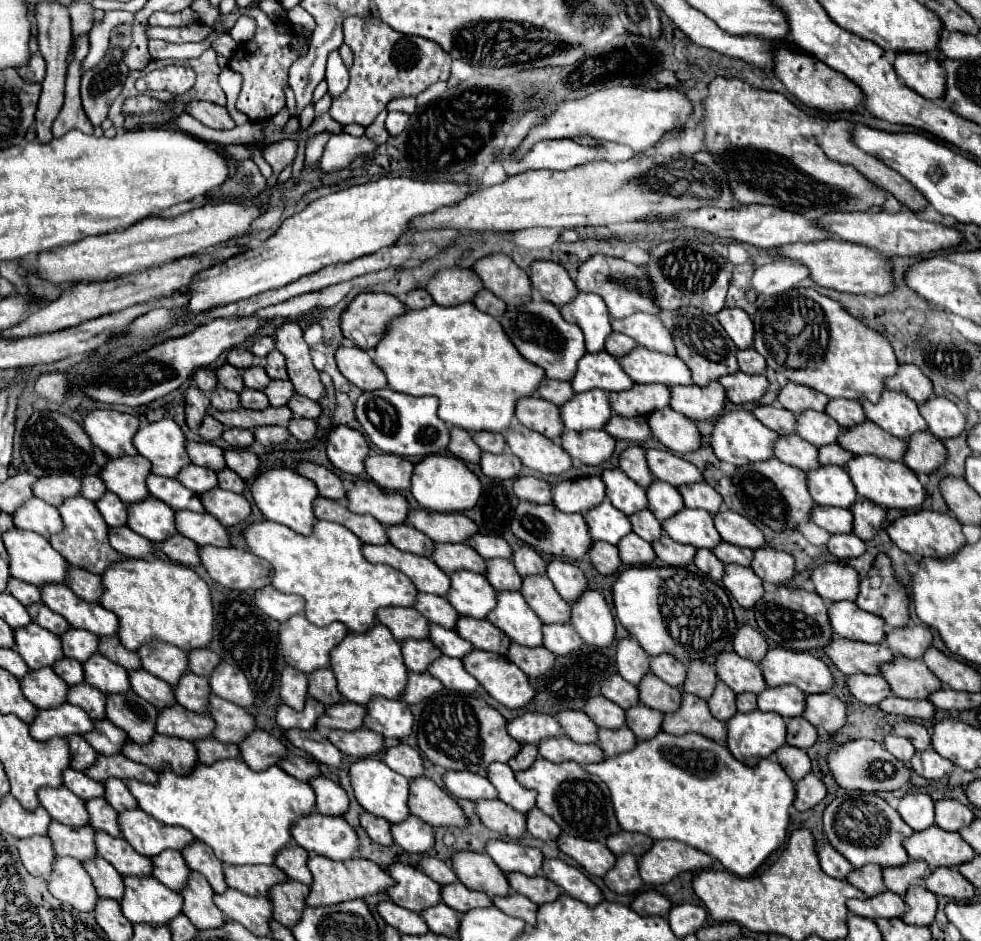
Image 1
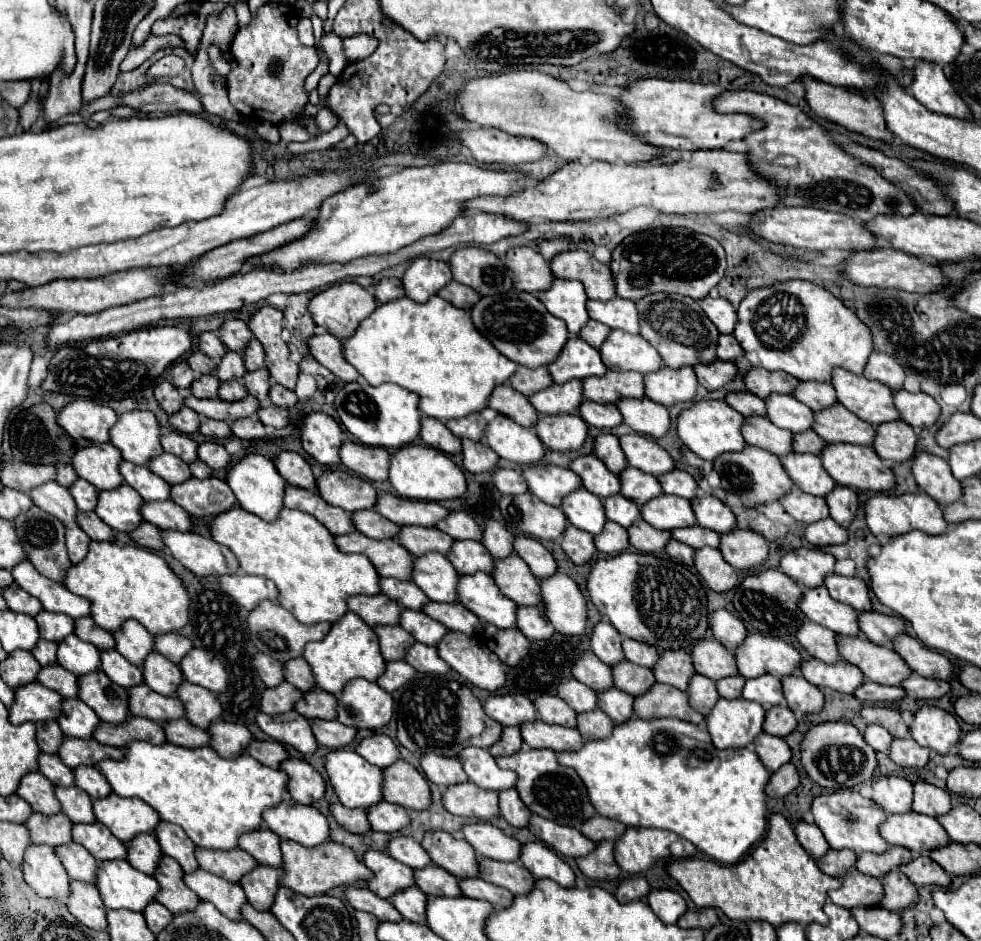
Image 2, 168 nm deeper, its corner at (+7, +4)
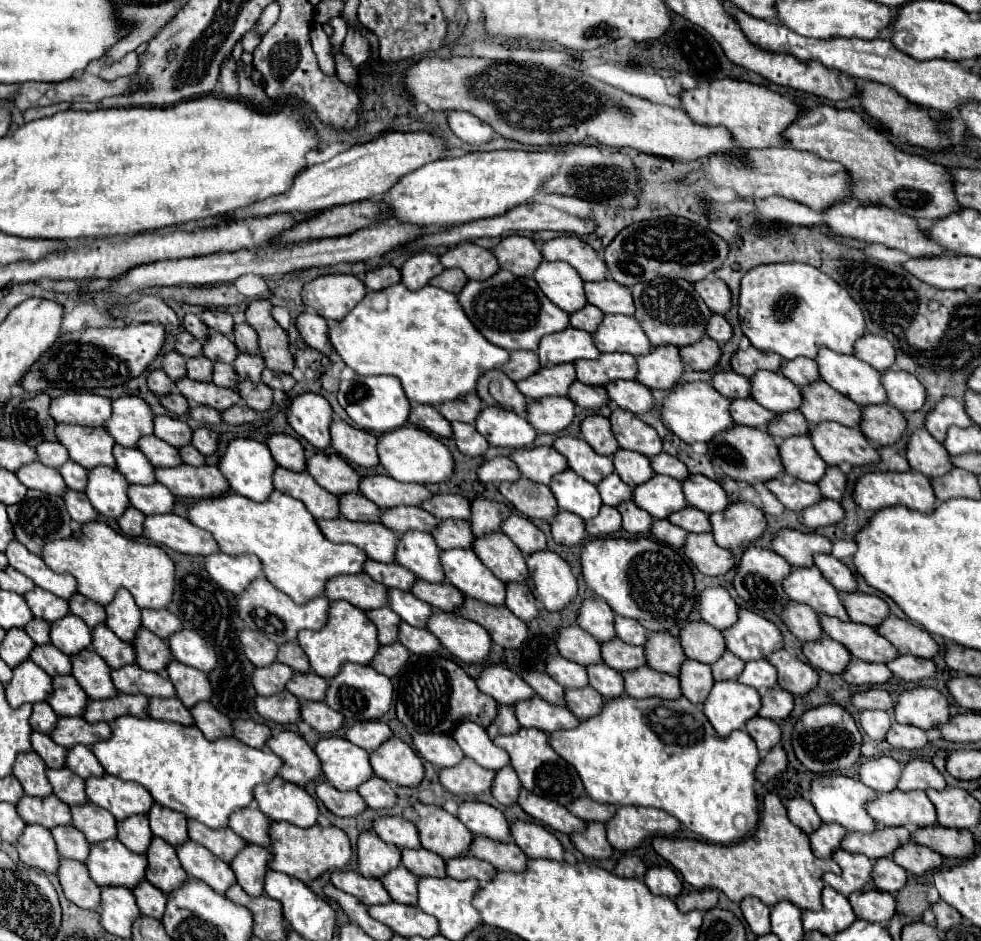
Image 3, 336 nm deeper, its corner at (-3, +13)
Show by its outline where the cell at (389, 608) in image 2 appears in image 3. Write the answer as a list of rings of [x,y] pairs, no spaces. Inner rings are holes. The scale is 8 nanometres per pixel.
[[[351,574],[351,576],[333,576],[325,584],[327,600],[345,600],[361,610],[373,610],[387,604],[387,588],[377,584],[369,576]]]

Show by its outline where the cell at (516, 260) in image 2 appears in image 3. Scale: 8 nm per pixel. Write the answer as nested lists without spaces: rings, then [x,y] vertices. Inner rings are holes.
[[[507,236],[491,250],[503,270],[515,276],[529,276],[535,272],[537,264],[543,262],[541,252],[535,248],[533,240],[525,236]]]

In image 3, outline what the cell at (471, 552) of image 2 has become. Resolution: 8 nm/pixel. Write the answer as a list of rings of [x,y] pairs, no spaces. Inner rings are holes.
[[[439,520],[439,524],[433,528],[431,534],[441,550],[471,548],[475,538],[471,534],[467,520]]]

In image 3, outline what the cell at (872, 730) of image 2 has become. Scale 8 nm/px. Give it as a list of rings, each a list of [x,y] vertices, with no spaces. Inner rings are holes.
[[[863,710],[859,714],[863,732],[873,740],[883,740],[887,728],[891,726],[891,714],[883,710]]]

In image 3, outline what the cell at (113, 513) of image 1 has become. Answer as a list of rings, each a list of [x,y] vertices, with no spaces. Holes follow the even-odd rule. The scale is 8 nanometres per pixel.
[[[67,460],[67,462],[59,468],[59,474],[63,476],[63,480],[65,480],[65,484],[67,484],[69,488],[83,492],[83,488],[85,488],[85,474],[87,474],[85,468],[81,468],[79,464]]]

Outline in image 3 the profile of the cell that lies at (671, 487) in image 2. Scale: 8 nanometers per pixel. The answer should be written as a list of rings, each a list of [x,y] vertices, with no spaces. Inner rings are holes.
[[[665,452],[655,454],[655,456],[649,456],[649,464],[651,464],[651,468],[653,468],[655,474],[665,474],[665,476],[671,476],[675,480],[681,480],[681,478],[689,476],[687,466],[679,458],[669,456]]]

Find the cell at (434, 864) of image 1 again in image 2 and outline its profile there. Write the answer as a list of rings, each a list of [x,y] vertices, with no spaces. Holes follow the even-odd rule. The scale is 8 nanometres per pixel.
[[[405,835],[391,839],[387,849],[389,849],[391,857],[395,857],[397,861],[401,861],[403,865],[407,865],[411,869],[425,869],[433,863],[429,853],[421,847],[421,843],[417,843],[411,837],[405,837]]]

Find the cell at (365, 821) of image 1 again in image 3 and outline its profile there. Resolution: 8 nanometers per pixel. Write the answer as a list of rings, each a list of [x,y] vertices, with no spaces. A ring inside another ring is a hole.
[[[317,782],[315,792],[317,798],[325,804],[325,808],[337,816],[359,816],[367,806],[359,792],[339,792],[327,782]]]

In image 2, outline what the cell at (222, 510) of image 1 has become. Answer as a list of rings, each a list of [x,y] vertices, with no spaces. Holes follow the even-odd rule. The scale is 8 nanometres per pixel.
[[[217,477],[189,479],[171,487],[171,501],[195,517],[215,517],[229,511],[237,499],[229,485]]]

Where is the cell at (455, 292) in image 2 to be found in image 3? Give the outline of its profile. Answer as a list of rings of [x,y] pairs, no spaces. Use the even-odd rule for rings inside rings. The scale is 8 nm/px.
[[[449,268],[449,270],[443,270],[439,276],[431,278],[429,284],[431,284],[431,286],[437,286],[437,288],[443,288],[443,290],[447,290],[447,292],[457,294],[457,292],[465,286],[465,280],[467,280],[467,278],[465,278],[465,274],[463,274],[461,270]]]

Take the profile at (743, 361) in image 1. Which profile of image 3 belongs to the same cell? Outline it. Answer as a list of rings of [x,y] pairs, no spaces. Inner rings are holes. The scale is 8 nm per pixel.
[[[711,314],[705,330],[719,344],[725,344],[731,338],[731,326],[727,324],[727,320],[721,314]]]

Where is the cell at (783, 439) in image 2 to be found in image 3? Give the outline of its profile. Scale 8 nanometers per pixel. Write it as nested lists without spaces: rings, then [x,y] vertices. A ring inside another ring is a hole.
[[[737,398],[731,400],[729,414],[735,424],[743,426],[753,426],[753,428],[765,428],[769,420],[773,420],[773,412],[761,408],[753,398]]]

